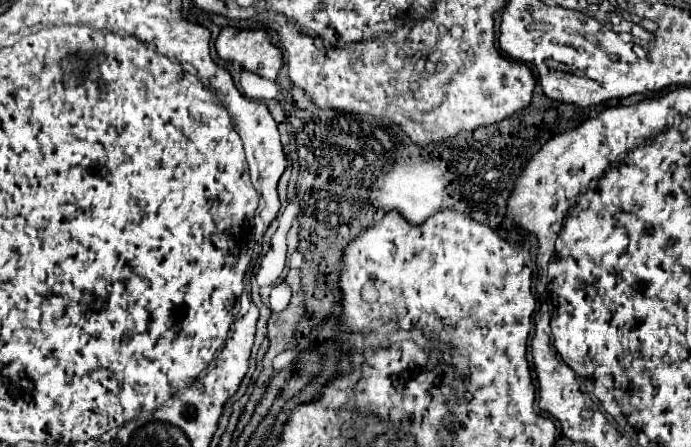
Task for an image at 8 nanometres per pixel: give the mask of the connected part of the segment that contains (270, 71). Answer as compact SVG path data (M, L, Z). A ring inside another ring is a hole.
M225 27L219 33L215 47L223 61L235 63L245 71L271 81L277 77L277 71L283 65L281 51L271 43L269 35L263 29L239 31L233 27Z

